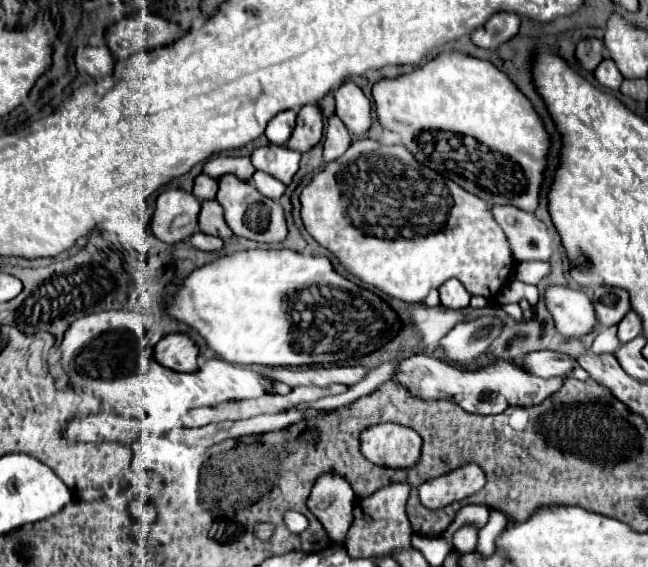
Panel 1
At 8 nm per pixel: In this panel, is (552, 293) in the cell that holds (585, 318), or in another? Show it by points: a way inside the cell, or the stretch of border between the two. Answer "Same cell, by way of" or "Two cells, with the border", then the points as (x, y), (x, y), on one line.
Same cell, by way of (571, 304)

